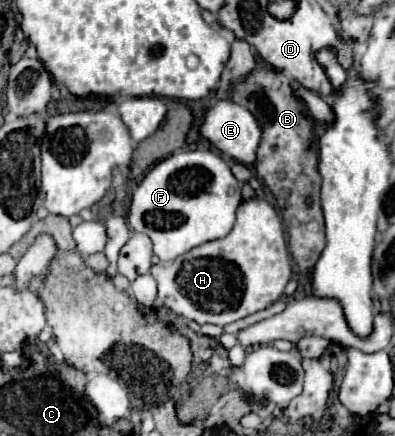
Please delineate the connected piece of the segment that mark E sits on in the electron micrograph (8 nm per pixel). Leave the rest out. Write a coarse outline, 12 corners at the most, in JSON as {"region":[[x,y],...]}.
{"region":[[215,99],[201,137],[243,165],[255,163],[259,123]]}

